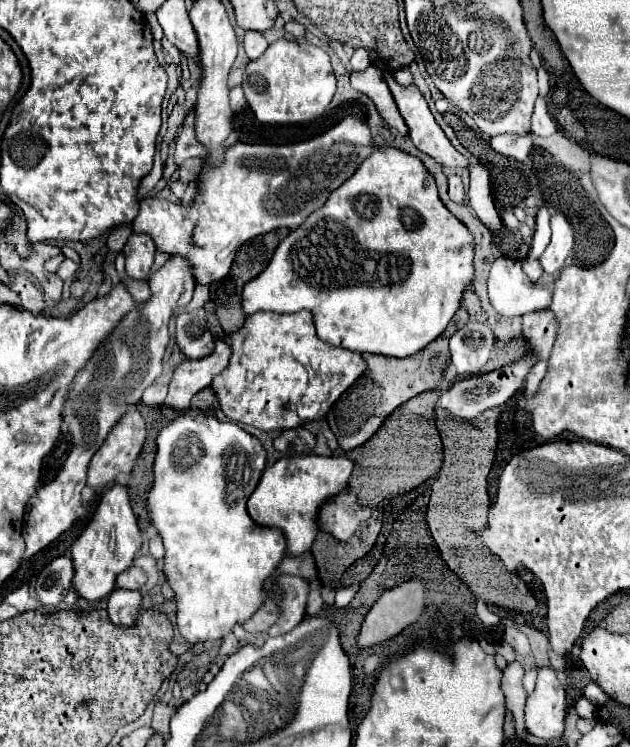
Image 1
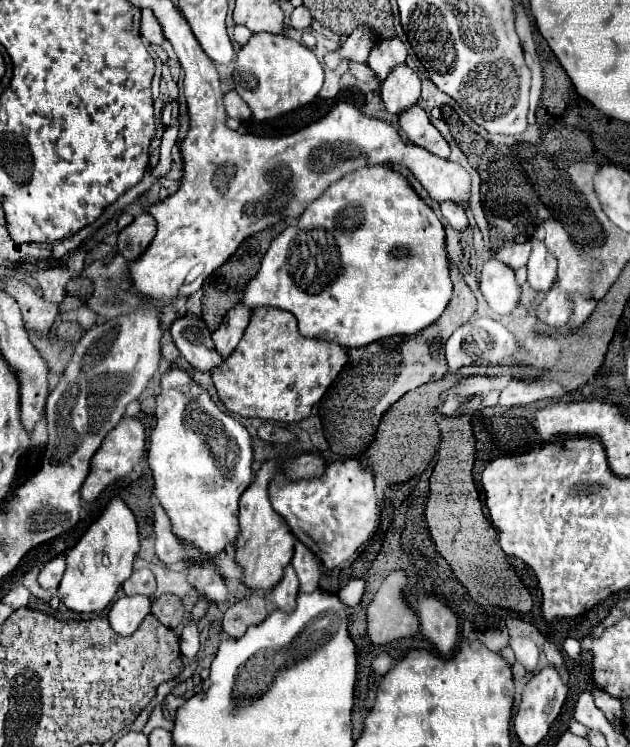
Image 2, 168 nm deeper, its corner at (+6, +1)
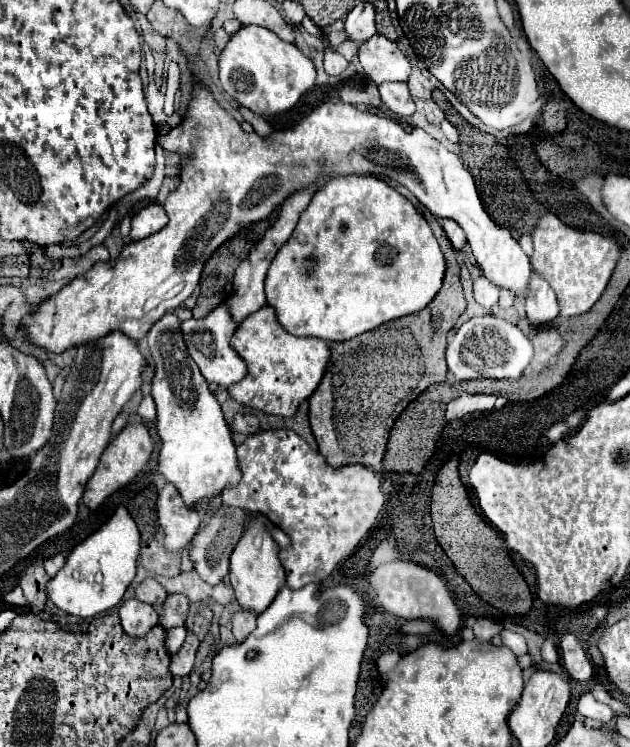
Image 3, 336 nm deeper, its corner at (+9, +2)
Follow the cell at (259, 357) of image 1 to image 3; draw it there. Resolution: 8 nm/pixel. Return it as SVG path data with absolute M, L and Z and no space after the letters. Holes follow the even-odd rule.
M268 305L242 321L232 337L232 349L244 359L248 375L228 387L230 397L240 405L282 417L292 417L298 405L316 391L330 361L330 347L324 339L296 337L284 331Z

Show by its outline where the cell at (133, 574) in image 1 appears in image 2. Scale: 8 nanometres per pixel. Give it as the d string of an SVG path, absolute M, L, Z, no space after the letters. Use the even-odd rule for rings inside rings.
M135 570L131 578L123 584L123 590L127 596L153 596L155 594L155 576L151 570Z

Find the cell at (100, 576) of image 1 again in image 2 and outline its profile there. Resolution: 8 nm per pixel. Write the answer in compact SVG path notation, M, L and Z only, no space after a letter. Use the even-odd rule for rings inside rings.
M113 498L83 538L67 552L67 570L57 588L59 600L73 612L105 610L113 602L121 584L131 576L137 552L139 532L135 516L121 498Z

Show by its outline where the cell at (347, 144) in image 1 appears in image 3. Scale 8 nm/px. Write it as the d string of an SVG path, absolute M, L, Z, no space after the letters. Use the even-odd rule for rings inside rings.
M194 77L192 99L182 123L174 127L168 135L159 136L158 134L157 143L160 143L166 151L176 153L180 157L180 167L182 167L178 189L170 193L166 203L162 205L168 215L166 227L146 239L132 241L122 249L122 253L114 261L96 263L88 273L84 273L82 277L76 277L62 291L58 291L56 295L40 303L40 309L34 311L32 317L28 317L28 321L24 321L24 331L28 333L28 339L38 347L48 349L52 353L62 353L72 345L82 345L92 339L104 337L112 329L120 329L134 341L140 341L162 315L174 311L174 307L182 305L192 295L192 291L200 281L204 263L212 257L212 253L222 243L226 243L246 225L268 219L270 213L276 207L280 207L290 195L302 189L308 189L312 185L316 185L318 189L322 187L322 183L326 183L332 177L342 177L352 173L384 175L402 183L406 189L410 189L416 195L416 199L434 217L454 219L464 229L470 249L476 261L480 263L482 273L490 281L496 281L496 285L506 287L516 295L526 293L528 277L532 271L528 255L524 253L520 243L510 235L506 227L498 227L488 217L478 197L474 179L470 171L462 165L462 159L452 151L448 151L424 129L406 131L394 119L358 111L354 105L344 101L328 101L318 109L314 109L296 127L288 131L274 131L268 137L260 137L258 133L242 131L240 123L234 117L230 117L230 113L224 107L218 105L210 87L202 83L198 77Z

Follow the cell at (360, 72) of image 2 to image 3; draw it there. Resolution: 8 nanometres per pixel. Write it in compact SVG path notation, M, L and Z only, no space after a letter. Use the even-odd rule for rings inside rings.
M326 49L326 53L324 53L324 69L326 69L326 73L340 75L344 71L344 67L348 67L348 61L340 53L336 53L332 49Z

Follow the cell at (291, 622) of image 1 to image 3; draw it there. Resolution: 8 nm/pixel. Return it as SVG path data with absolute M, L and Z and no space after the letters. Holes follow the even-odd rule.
M280 429L250 435L238 447L238 463L242 481L222 493L222 503L262 513L290 537L292 545L280 551L290 589L320 583L342 559L354 555L384 505L380 477L378 491L374 489L376 471L360 463L332 467L294 431Z

